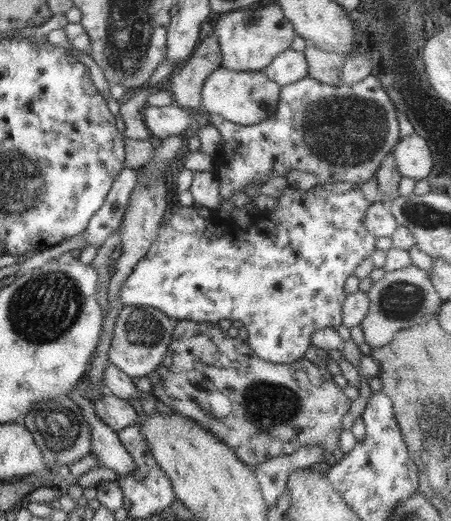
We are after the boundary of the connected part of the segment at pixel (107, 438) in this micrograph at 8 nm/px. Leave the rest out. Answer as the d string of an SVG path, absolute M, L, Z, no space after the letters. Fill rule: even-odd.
M90 366L74 390L68 394L68 397L74 401L74 404L82 407L82 416L90 425L90 453L94 454L98 466L106 466L121 476L132 474L136 470L136 463L134 463L132 455L121 443L117 431L112 430L100 420L95 412L93 400L86 396L86 392L90 390L90 374L88 371L90 371Z

